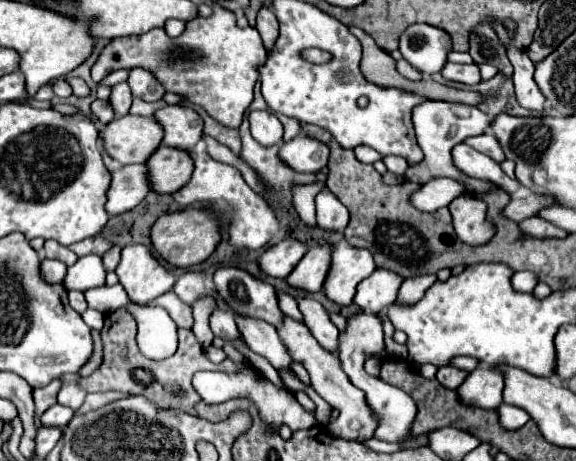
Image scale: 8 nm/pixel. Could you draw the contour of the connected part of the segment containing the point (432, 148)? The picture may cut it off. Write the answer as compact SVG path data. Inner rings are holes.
M424 101L422 105L414 107L412 111L412 123L416 129L416 139L418 145L424 151L424 161L418 165L412 165L406 169L406 173L402 175L406 183L428 183L428 179L438 179L438 177L450 177L450 179L458 179L460 183L464 183L466 193L470 195L484 195L486 191L494 191L500 189L498 185L490 183L490 181L482 181L482 179L474 179L464 175L460 169L456 169L454 161L452 161L452 147L462 143L468 137L476 137L476 135L484 135L486 131L490 131L490 123L492 117L488 117L486 113L482 113L478 107L470 107L470 105L462 105L462 103L448 103L448 101Z

